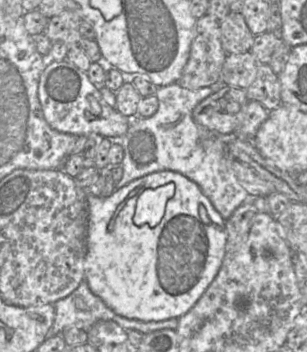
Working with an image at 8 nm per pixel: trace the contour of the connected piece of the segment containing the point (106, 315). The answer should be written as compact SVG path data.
M85 280L70 295L55 302L54 307L55 318L49 336L60 335L65 329L72 327L88 331L100 320L114 321L125 330L136 330L142 334L161 329L176 331L178 327L178 318L143 322L116 314L91 292Z

